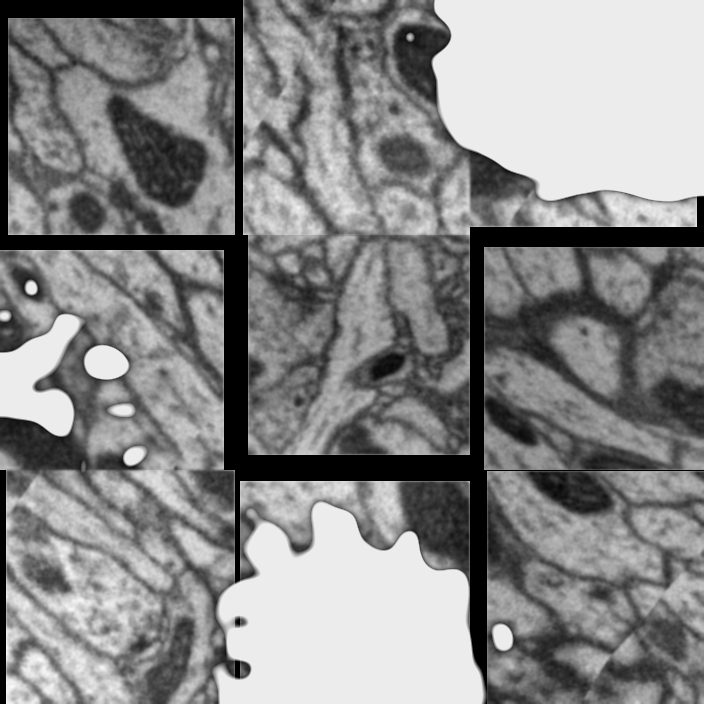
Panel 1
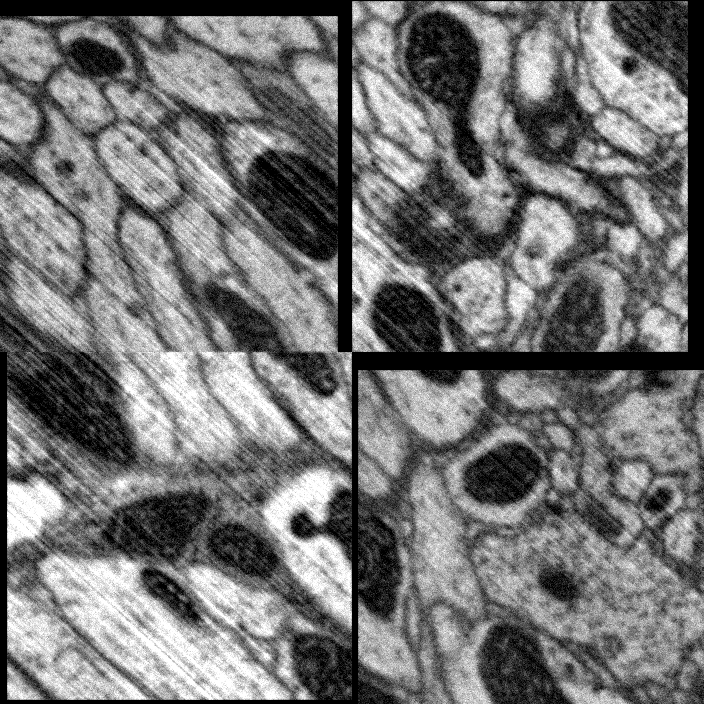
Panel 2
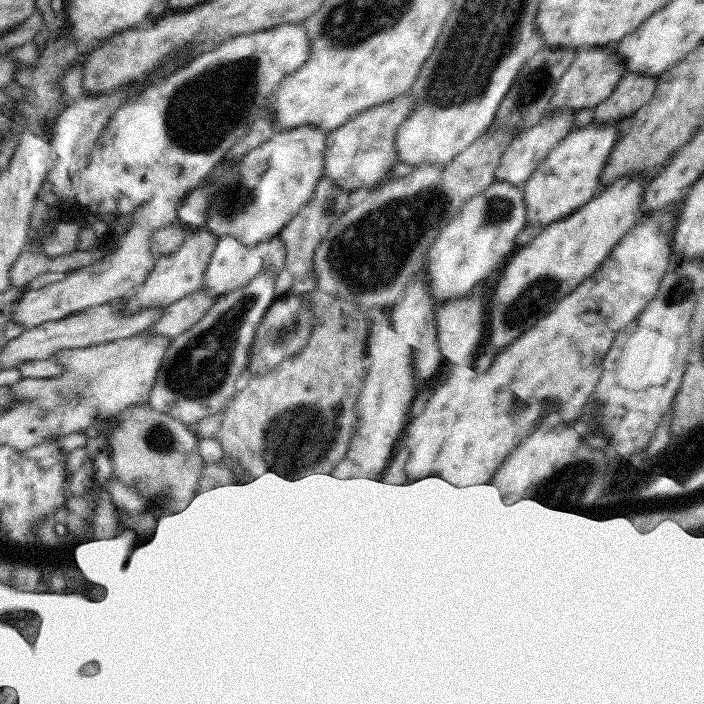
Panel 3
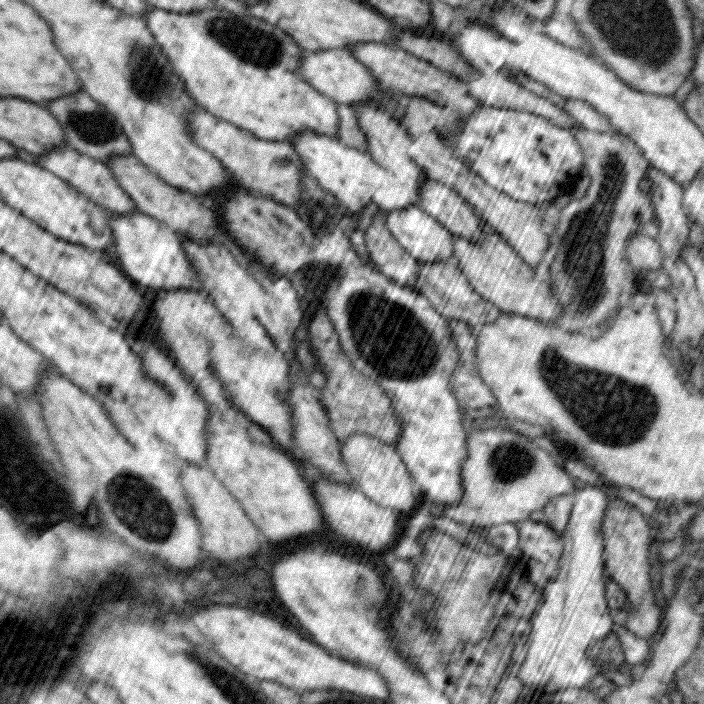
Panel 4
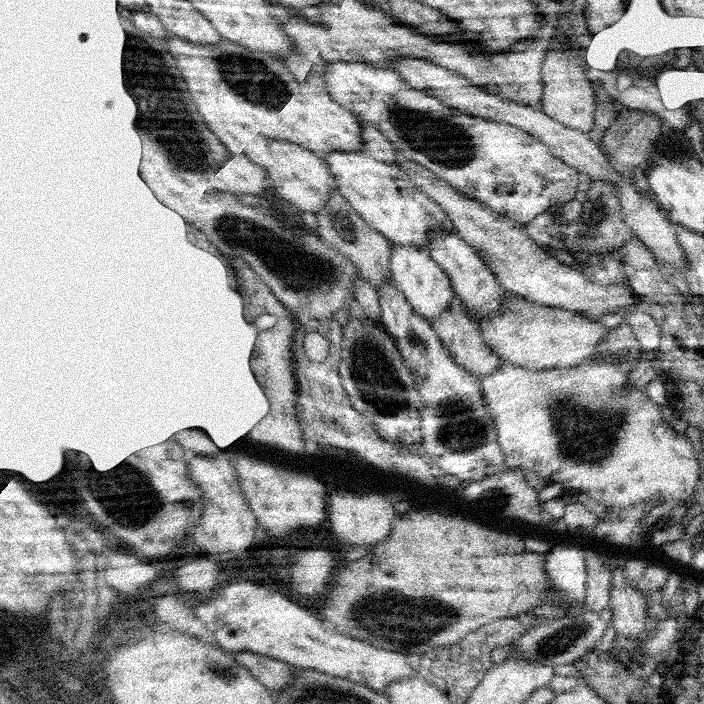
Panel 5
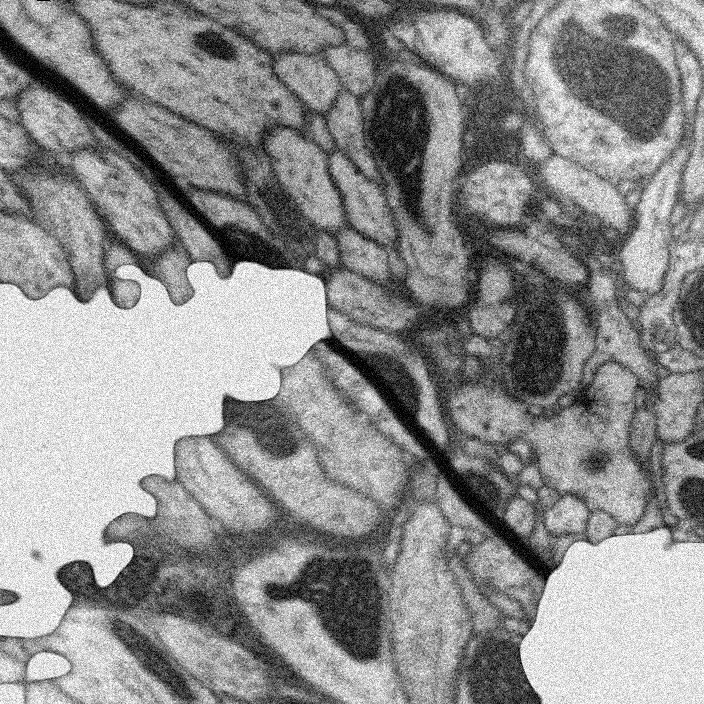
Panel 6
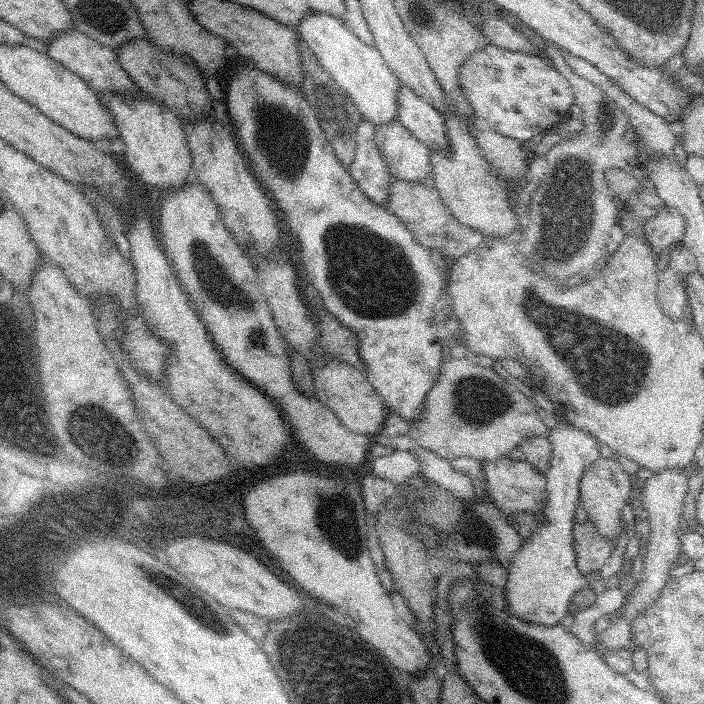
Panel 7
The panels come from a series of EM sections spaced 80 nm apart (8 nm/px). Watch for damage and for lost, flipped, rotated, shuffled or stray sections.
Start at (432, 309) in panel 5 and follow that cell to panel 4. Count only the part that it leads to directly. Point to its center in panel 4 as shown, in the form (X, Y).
(417, 231)

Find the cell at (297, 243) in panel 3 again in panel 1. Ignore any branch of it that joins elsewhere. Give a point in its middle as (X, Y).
(671, 642)

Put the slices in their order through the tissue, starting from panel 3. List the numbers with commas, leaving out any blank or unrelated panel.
3, 5, 1, 4, 7, 6, 2

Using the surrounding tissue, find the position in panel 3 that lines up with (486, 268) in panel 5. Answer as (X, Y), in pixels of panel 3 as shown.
(167, 254)

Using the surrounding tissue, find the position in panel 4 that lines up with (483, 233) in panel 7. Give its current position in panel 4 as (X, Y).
(501, 300)

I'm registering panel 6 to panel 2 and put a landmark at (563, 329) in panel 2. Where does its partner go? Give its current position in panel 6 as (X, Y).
(526, 376)

